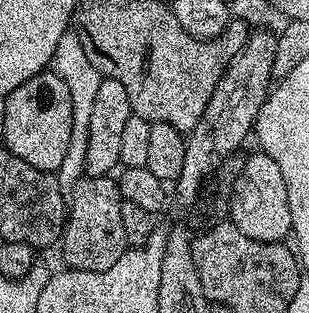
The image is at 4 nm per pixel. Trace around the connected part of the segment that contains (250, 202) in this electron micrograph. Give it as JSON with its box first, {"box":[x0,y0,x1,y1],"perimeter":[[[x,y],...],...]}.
{"box":[227,150,293,244],"perimeter":[[[260,150],[254,153],[254,156],[246,158],[233,184],[233,193],[228,193],[227,216],[236,228],[247,234],[247,238],[276,244],[284,241],[293,230],[291,206],[287,202],[287,182],[283,182],[283,173],[275,163],[275,158]]]}

